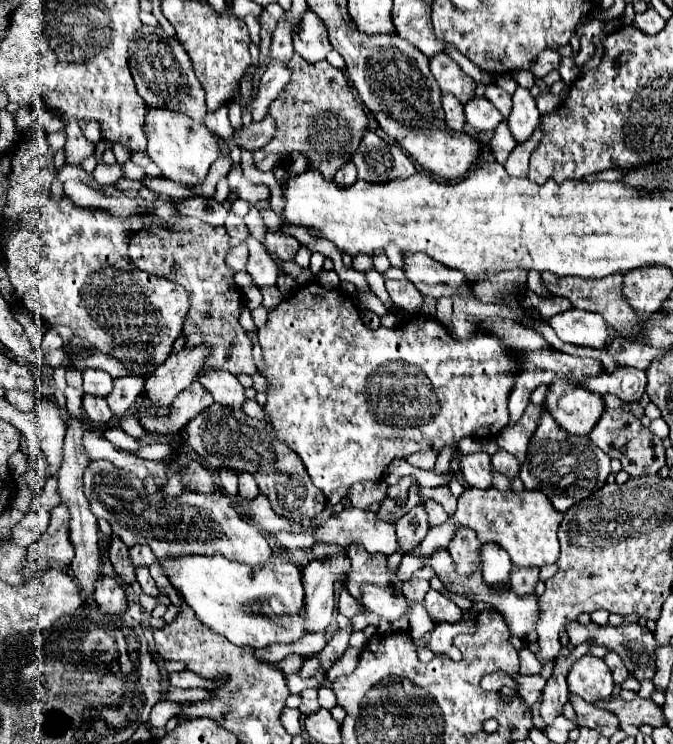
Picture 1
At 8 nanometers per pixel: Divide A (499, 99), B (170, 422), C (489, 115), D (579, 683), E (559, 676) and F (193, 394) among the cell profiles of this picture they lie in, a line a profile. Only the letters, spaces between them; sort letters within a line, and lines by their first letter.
A
B F
C
D
E

